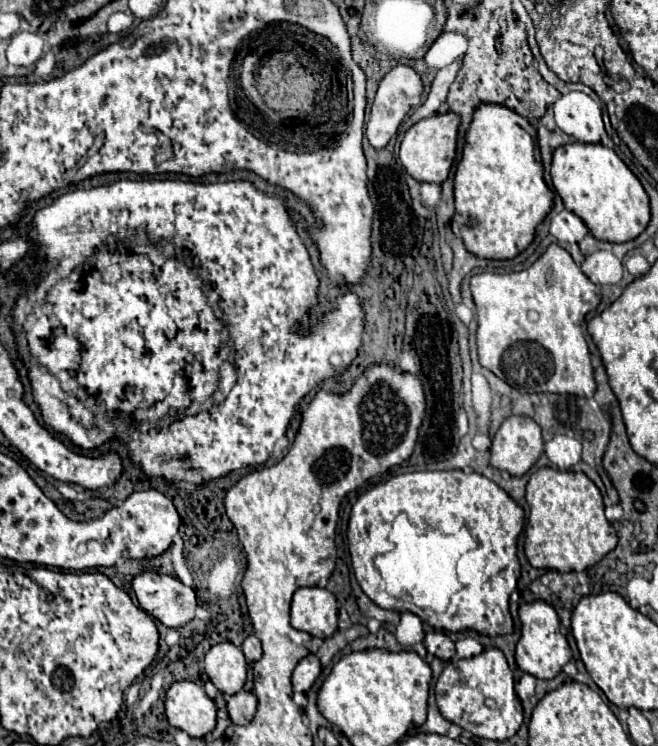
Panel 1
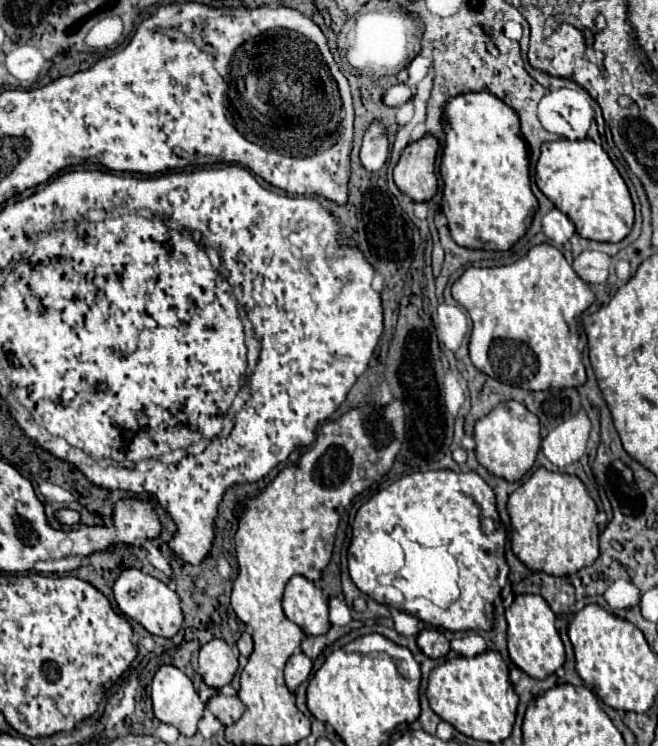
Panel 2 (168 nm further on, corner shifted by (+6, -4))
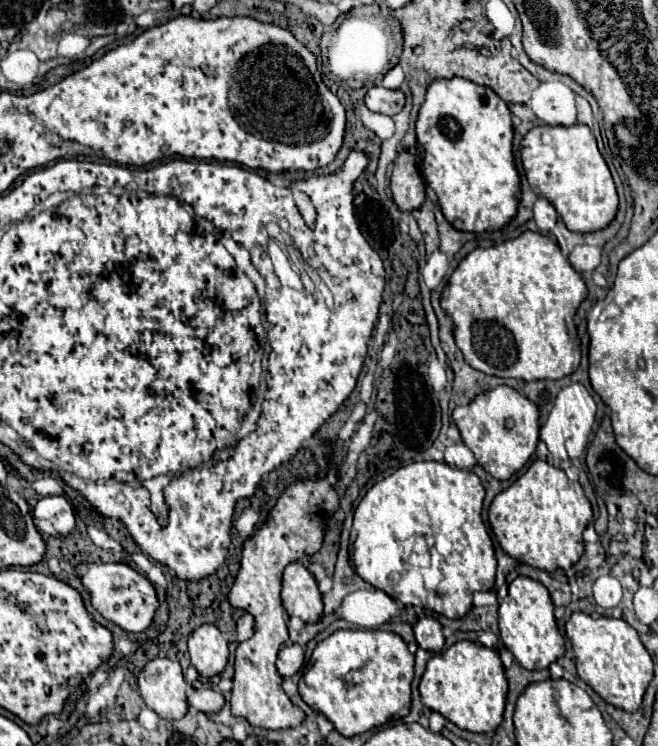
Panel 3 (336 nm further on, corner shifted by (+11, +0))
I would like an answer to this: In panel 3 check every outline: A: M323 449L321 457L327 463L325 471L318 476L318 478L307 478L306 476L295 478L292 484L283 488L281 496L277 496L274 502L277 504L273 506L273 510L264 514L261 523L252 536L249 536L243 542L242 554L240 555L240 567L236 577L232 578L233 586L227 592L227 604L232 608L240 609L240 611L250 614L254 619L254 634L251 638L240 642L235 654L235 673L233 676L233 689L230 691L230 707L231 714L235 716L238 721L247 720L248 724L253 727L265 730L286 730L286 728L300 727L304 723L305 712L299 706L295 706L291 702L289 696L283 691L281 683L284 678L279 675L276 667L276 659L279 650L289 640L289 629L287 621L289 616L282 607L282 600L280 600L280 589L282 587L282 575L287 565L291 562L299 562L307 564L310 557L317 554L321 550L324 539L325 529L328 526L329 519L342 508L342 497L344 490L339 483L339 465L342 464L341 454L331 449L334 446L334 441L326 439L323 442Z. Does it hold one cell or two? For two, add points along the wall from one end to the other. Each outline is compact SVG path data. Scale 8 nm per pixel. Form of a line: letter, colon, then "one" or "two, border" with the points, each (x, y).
A: one

